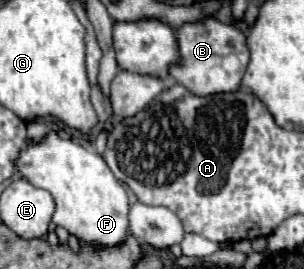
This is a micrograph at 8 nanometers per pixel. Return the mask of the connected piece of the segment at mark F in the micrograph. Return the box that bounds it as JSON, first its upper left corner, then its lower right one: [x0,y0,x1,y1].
[16,132,128,246]

